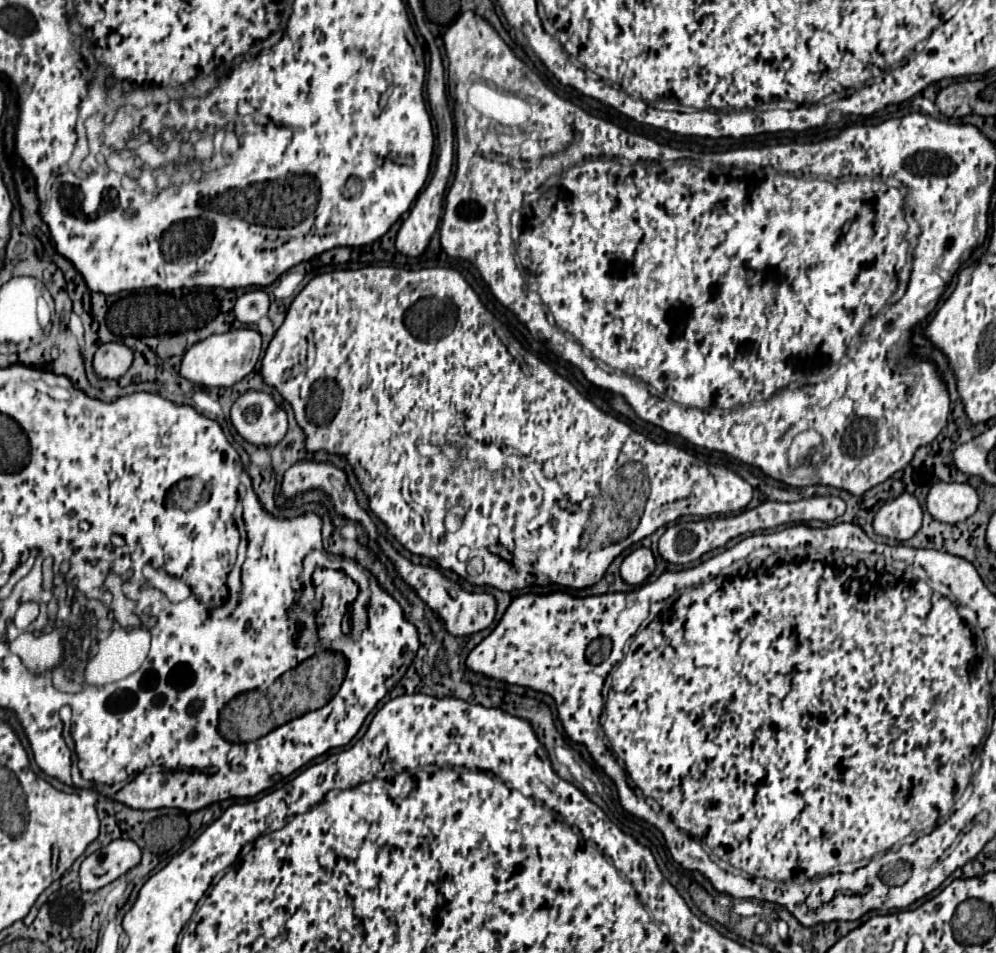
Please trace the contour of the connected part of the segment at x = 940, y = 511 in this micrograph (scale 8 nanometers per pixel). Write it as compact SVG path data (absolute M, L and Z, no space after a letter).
M937 482L927 496L927 512L945 524L957 524L975 514L979 498L975 488L957 482Z

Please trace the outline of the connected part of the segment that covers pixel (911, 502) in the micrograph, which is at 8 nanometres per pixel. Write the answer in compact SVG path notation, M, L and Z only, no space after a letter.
M901 494L893 502L881 506L873 520L873 528L879 536L905 542L913 538L921 528L923 508L913 494Z

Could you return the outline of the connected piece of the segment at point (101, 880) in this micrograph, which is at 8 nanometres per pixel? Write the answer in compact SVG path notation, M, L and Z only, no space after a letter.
M113 840L109 846L93 852L91 856L87 856L79 868L79 880L81 880L81 890L83 892L95 892L107 884L111 884L113 880L121 878L123 874L127 874L131 868L135 868L141 862L141 850L133 840Z

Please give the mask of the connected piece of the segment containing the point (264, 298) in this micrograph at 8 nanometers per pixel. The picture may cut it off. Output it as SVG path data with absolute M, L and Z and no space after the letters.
M251 290L245 292L235 302L235 318L241 324L257 324L269 310L269 296L263 290Z

